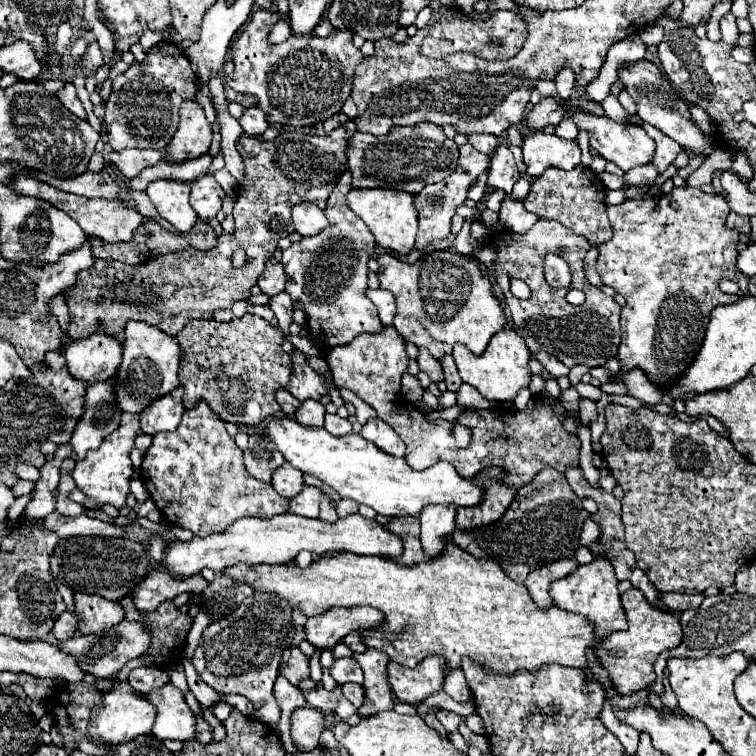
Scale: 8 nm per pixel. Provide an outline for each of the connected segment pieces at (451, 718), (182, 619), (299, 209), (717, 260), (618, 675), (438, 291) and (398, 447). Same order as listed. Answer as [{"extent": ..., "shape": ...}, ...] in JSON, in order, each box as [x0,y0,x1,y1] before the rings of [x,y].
[{"extent":[437,709,461,733],"shape":[[[437,709],[437,719],[443,723],[445,731],[447,733],[453,733],[461,721],[461,717],[457,713],[451,713],[451,711],[445,711],[445,709]]]},{"extent":[119,595,193,667],"shape":[[[129,595],[123,597],[119,603],[125,609],[125,619],[143,623],[151,635],[149,649],[143,653],[143,657],[153,657],[153,663],[157,667],[169,667],[171,661],[177,659],[177,653],[183,651],[193,619],[181,613],[173,605],[173,601],[161,603],[151,613],[141,613]]]},{"extent":[291,203,327,235],"shape":[[[297,203],[291,209],[291,219],[293,227],[301,235],[315,235],[323,227],[327,227],[327,217],[325,213],[315,205],[315,203]]]},{"extent":[595,187,749,387],"shape":[[[675,187],[669,197],[655,195],[651,199],[627,199],[621,205],[611,205],[607,207],[607,215],[613,225],[613,239],[597,245],[599,257],[595,269],[601,283],[613,287],[627,301],[621,309],[621,345],[617,351],[621,363],[619,373],[641,369],[657,387],[669,387],[693,363],[703,343],[711,309],[739,299],[739,295],[721,293],[717,287],[719,279],[727,277],[741,287],[743,295],[749,293],[747,277],[735,267],[739,233],[735,229],[725,229],[729,205],[719,195],[703,193],[695,187]]]},{"extent":[595,588,681,695],"shape":[[[635,588],[627,590],[621,595],[623,608],[627,610],[627,631],[613,631],[611,635],[601,641],[601,645],[595,649],[595,657],[601,663],[603,669],[609,671],[611,683],[615,685],[617,695],[629,695],[633,691],[645,689],[649,683],[655,681],[653,663],[657,661],[659,653],[665,649],[673,649],[681,643],[681,623],[673,613],[661,611],[657,607],[649,607],[645,601],[645,595]]]},{"extent":[377,251,507,359],"shape":[[[433,251],[415,263],[405,263],[395,255],[383,253],[377,263],[381,287],[389,289],[397,301],[395,329],[405,341],[429,349],[435,359],[451,353],[457,341],[465,343],[475,355],[481,355],[493,333],[501,331],[507,323],[503,307],[493,295],[491,279],[479,271],[479,261],[473,257]]]},{"extent":[361,419,405,457],"shape":[[[369,419],[363,429],[361,429],[361,437],[375,443],[379,449],[383,449],[385,453],[397,455],[397,457],[405,457],[405,443],[403,439],[381,419]]]}]

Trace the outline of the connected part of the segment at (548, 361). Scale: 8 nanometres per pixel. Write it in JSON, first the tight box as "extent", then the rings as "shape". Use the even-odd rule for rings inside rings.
{"extent":[535,351,569,377],"shape":[[[539,351],[535,357],[545,367],[545,371],[549,371],[553,377],[561,377],[561,375],[569,373],[569,367],[563,367],[563,363],[559,363],[559,359],[555,359],[553,355],[549,355],[545,351]]]}

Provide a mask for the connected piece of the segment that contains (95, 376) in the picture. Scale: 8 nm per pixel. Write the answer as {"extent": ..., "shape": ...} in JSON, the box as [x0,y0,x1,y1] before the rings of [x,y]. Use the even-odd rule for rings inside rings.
{"extent":[65,333,121,385],"shape":[[[95,333],[87,339],[73,341],[65,351],[65,359],[67,369],[75,379],[93,385],[109,379],[117,371],[121,353],[121,343],[117,339]]]}

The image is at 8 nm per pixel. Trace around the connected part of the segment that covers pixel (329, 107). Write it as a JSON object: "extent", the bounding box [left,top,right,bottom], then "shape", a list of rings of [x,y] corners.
{"extent":[227,9,363,129],"shape":[[[267,9],[253,11],[251,21],[233,43],[235,71],[227,77],[227,85],[239,95],[257,97],[257,107],[267,115],[273,129],[323,123],[339,113],[349,99],[353,71],[363,61],[363,53],[353,45],[349,29],[333,29],[325,39],[315,33],[297,35],[291,31],[285,43],[273,45],[269,43],[269,33],[279,19],[279,13]]]}

